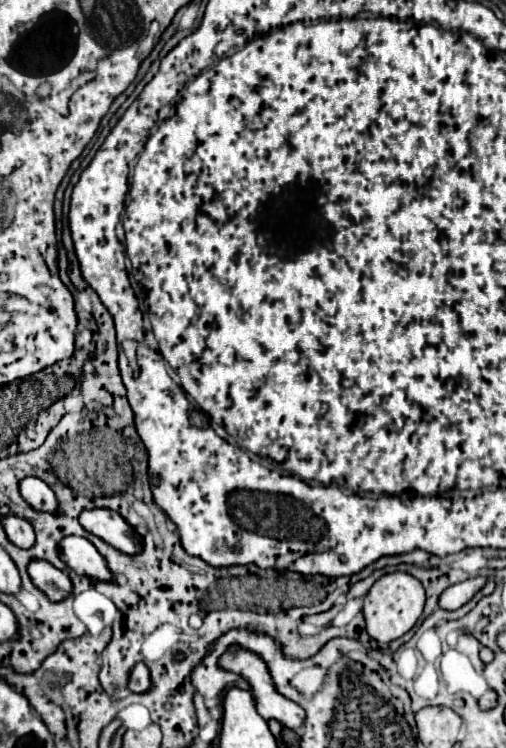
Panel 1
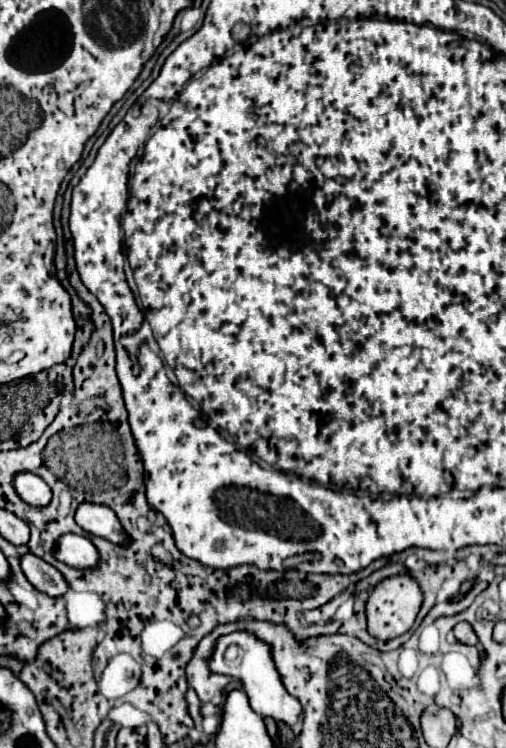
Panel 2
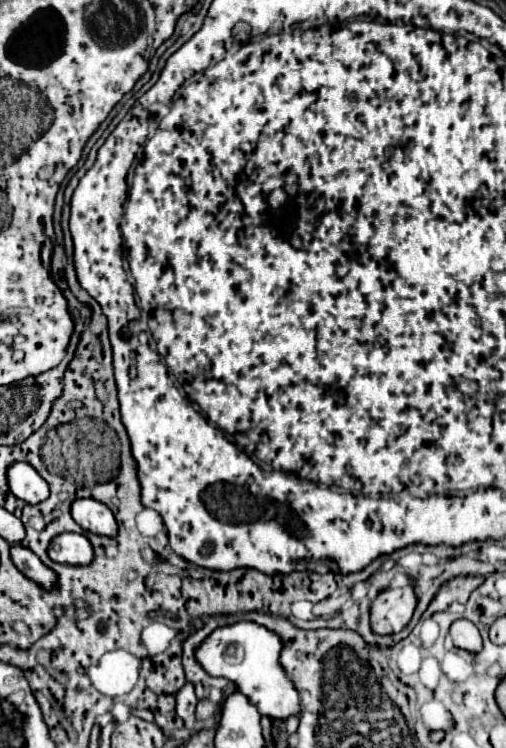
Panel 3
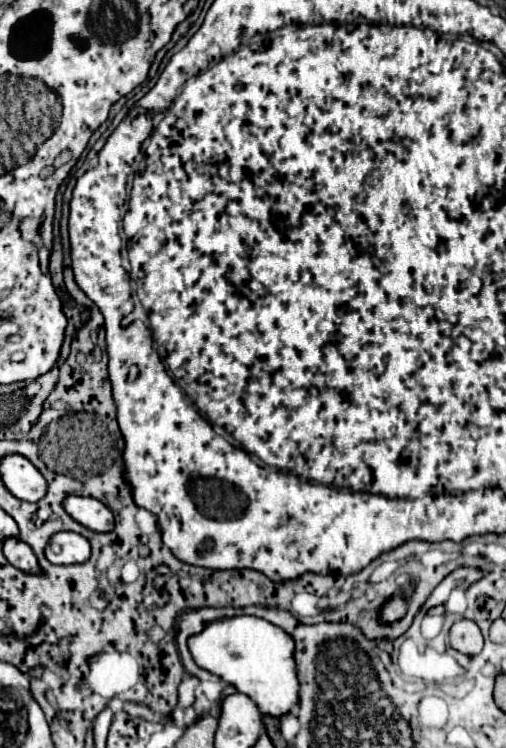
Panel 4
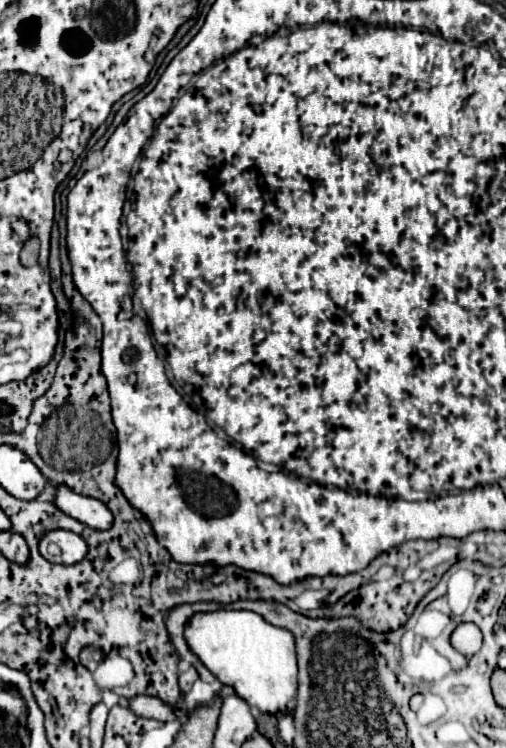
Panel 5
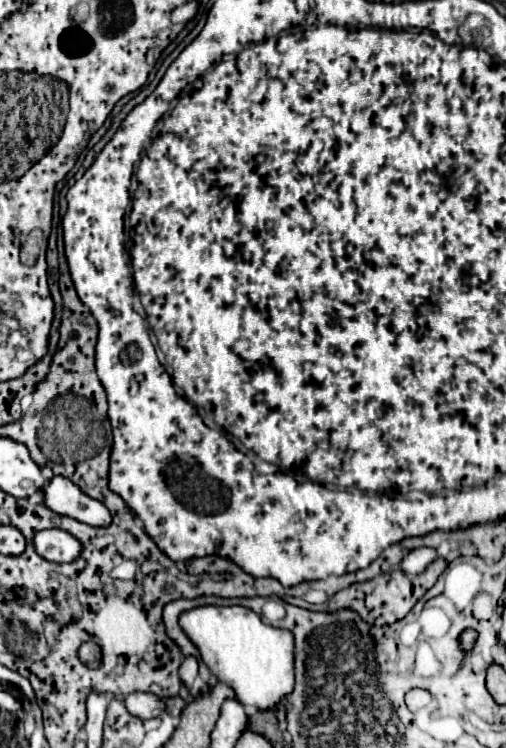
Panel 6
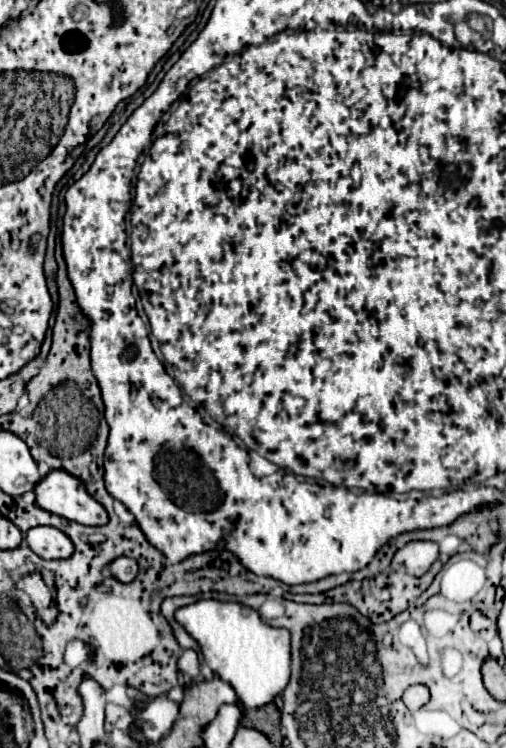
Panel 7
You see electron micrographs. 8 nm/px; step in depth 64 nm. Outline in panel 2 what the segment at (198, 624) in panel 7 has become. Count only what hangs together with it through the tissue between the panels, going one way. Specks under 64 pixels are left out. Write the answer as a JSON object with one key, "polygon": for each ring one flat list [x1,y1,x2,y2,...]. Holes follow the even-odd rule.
{"polygon":[[242,630,242,632,232,632,228,636,218,638,216,652,210,658,208,666,216,674,228,674,232,678,238,678,244,684,244,690,246,690,246,694,250,698,250,706,252,706,252,710,256,710,256,714,270,716,270,718,274,718,278,722,286,722,288,726,294,726,300,720,302,706,282,686,282,680,280,680,280,676,276,672,272,656,270,656,270,646,260,642,250,632]]}

